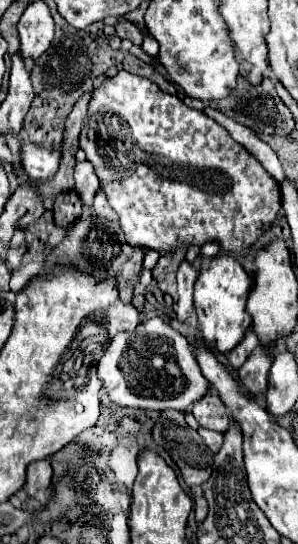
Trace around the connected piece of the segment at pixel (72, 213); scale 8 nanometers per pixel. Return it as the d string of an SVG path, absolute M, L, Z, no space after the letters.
M76 191L60 193L54 201L54 223L58 227L68 227L82 215L82 201Z

